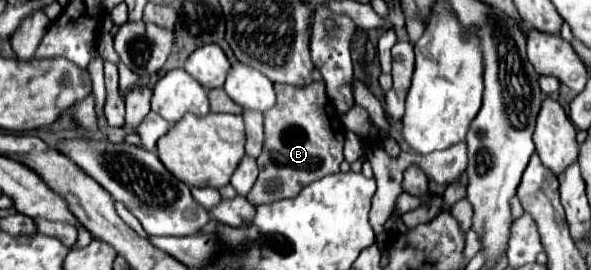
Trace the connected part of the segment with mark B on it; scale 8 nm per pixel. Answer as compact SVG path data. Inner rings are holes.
M324 81L320 83L310 83L310 85L302 85L302 87L294 87L294 85L274 85L276 89L276 105L266 111L264 115L264 149L262 155L258 157L258 181L254 183L252 191L248 193L248 201L252 205L264 205L264 203L274 203L286 197L294 197L300 189L304 189L306 185L326 177L326 175L334 175L340 171L340 163L344 161L342 149L344 149L344 125L340 121L340 115L336 111L336 107L330 103L328 95L326 95L326 85Z

